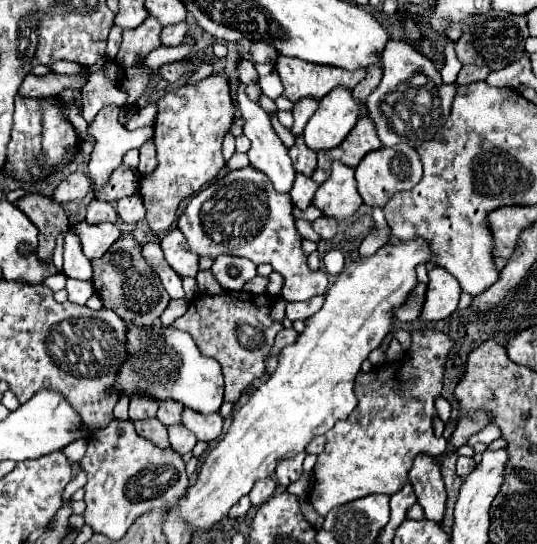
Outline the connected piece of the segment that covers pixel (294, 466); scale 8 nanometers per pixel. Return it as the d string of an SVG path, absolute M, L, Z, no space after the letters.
M299 453L299 455L295 455L295 457L291 457L291 459L285 459L283 463L279 463L279 467L275 469L275 477L277 477L277 481L279 481L283 487L287 487L289 483L293 483L293 481L297 481L297 479L301 477L305 455L307 455L307 453Z

